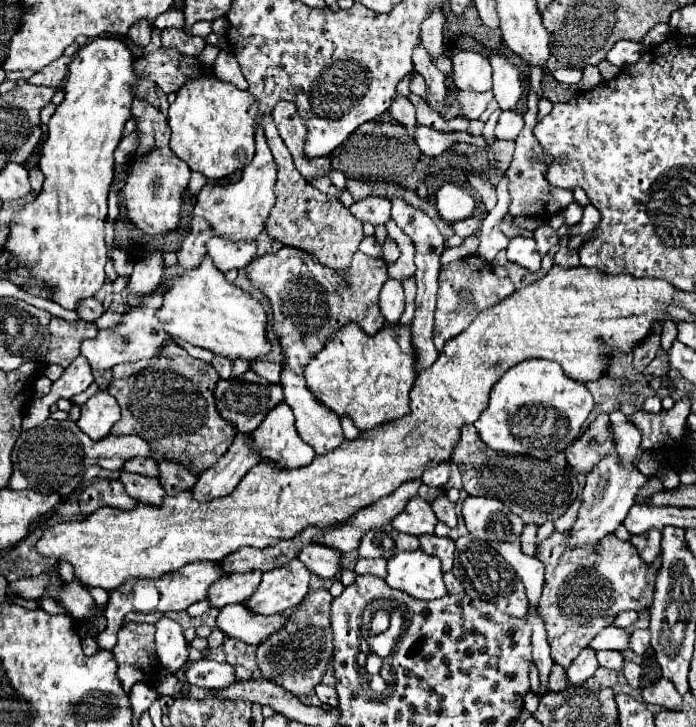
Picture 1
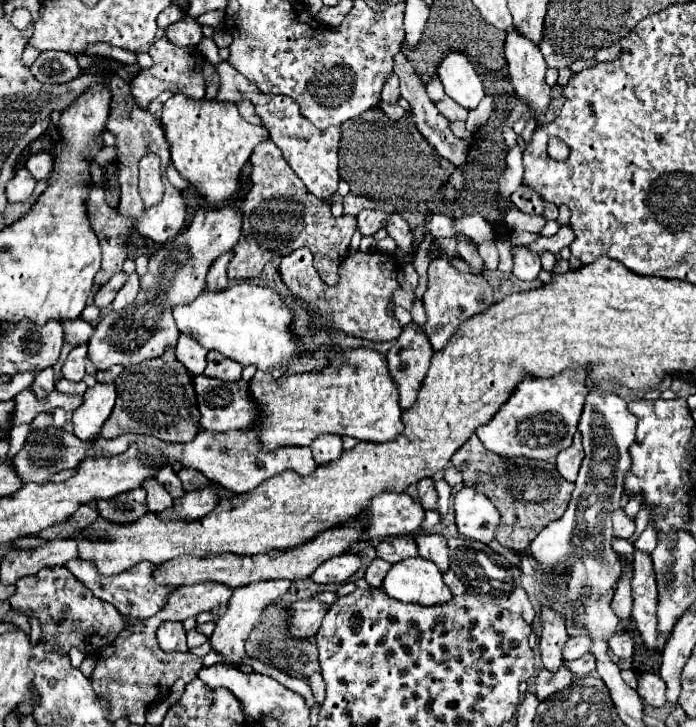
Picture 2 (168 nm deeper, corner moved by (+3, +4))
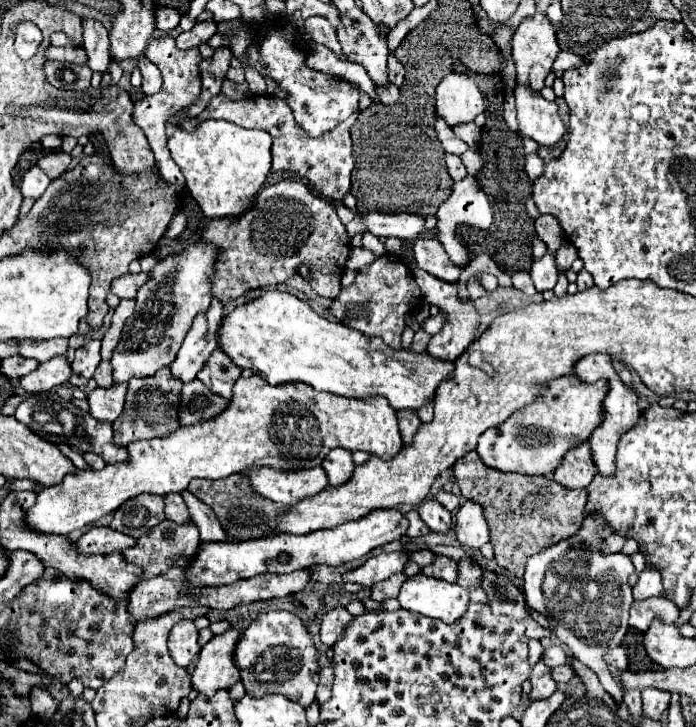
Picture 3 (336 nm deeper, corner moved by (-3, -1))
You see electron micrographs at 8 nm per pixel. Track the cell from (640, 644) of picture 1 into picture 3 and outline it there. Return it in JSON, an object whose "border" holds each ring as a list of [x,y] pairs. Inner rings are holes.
{"border":[[[616,646],[616,648],[608,650],[606,662],[608,662],[614,670],[626,670],[626,668],[628,668],[628,652],[626,652],[626,648],[624,648],[624,646]]]}

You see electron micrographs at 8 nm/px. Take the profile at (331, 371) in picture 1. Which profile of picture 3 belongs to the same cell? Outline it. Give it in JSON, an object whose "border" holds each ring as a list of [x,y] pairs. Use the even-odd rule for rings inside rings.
{"border":[[[260,376],[240,378],[234,384],[234,396],[230,402],[230,408],[222,412],[222,416],[216,416],[214,420],[208,420],[206,424],[198,426],[182,426],[180,432],[174,432],[174,436],[166,438],[154,438],[154,440],[136,440],[134,444],[128,444],[128,458],[124,462],[106,464],[104,470],[76,470],[70,476],[64,476],[60,484],[54,484],[50,488],[44,488],[38,492],[36,504],[26,510],[24,524],[30,530],[36,530],[40,534],[58,534],[68,536],[72,530],[82,530],[90,522],[112,514],[118,506],[122,506],[126,500],[140,496],[140,494],[168,494],[168,492],[182,492],[190,480],[194,478],[226,478],[230,474],[242,472],[246,468],[260,468],[260,466],[272,466],[282,470],[298,470],[298,468],[314,468],[320,466],[326,454],[342,446],[346,450],[366,450],[368,454],[376,454],[380,458],[392,458],[402,448],[402,436],[398,432],[398,420],[396,410],[390,408],[388,400],[382,396],[370,396],[370,398],[346,398],[330,392],[316,392],[312,386],[302,382],[288,382],[270,388],[266,380]]]}

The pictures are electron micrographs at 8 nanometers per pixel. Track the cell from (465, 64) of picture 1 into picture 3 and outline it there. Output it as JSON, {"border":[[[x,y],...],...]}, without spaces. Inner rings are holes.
{"border":[[[450,72],[436,88],[436,112],[450,126],[472,122],[484,112],[484,96],[478,84],[464,72]]]}

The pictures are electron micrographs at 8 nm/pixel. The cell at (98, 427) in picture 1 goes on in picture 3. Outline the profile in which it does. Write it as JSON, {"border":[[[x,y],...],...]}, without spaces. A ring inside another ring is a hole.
{"border":[[[114,384],[110,388],[94,388],[88,396],[90,414],[104,422],[114,422],[124,408],[126,384]]]}

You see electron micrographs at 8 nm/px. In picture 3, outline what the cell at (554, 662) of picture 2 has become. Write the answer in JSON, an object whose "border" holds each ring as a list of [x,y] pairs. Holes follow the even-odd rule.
{"border":[[[538,662],[538,664],[532,668],[530,682],[532,682],[530,700],[548,698],[548,696],[556,690],[556,682],[554,682],[554,678],[552,678],[552,668],[546,666],[544,662]]]}

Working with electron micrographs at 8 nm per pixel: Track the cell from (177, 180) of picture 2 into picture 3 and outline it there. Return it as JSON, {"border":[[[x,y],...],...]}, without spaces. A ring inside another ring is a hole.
{"border":[[[156,36],[150,42],[150,48],[146,48],[146,58],[152,60],[160,68],[160,72],[164,76],[164,84],[162,84],[162,90],[158,94],[144,96],[144,98],[136,100],[132,118],[144,130],[144,134],[146,134],[146,138],[150,142],[150,148],[152,148],[152,152],[156,156],[156,164],[158,164],[158,170],[160,170],[162,178],[168,180],[170,184],[176,184],[176,186],[184,188],[186,186],[186,180],[184,180],[178,164],[172,160],[170,150],[168,150],[168,135],[166,133],[165,123],[174,112],[178,112],[178,108],[184,108],[200,98],[200,94],[202,94],[202,76],[200,76],[202,56],[200,56],[198,48],[180,50],[174,44],[174,36]]]}

